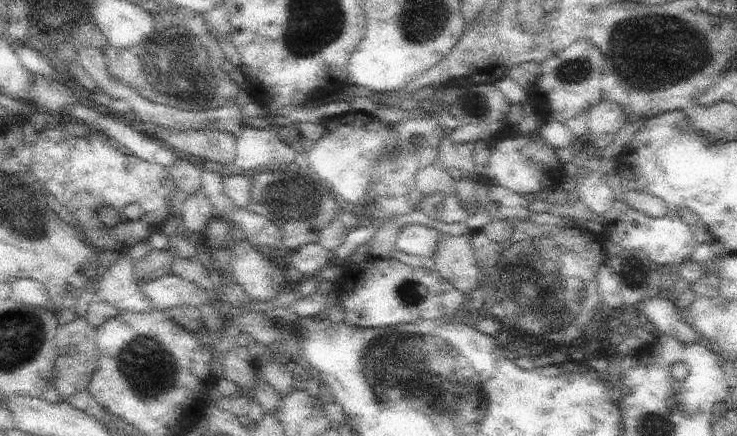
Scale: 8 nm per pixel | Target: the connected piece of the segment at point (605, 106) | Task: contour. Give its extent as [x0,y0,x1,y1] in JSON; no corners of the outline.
[587,99,626,139]

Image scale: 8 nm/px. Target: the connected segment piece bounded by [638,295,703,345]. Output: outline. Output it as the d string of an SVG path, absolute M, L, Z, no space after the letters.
M659 295L652 296L644 300L638 310L654 323L657 333L673 336L684 345L702 342L703 337L698 330L694 330L688 319L683 319L678 312L676 302Z

